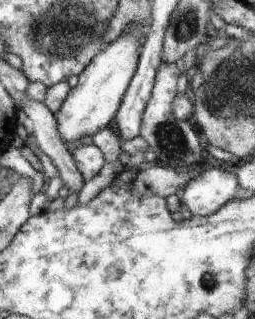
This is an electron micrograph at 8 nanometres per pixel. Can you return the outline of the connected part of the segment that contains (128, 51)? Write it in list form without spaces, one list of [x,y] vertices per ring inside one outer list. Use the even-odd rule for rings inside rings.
[[[138,23],[128,24],[117,40],[110,42],[109,46],[78,76],[77,85],[69,90],[59,112],[55,114],[59,136],[66,145],[80,144],[84,137],[95,136],[97,132],[109,127],[111,120],[116,118],[116,112],[136,72],[144,29],[145,27]]]

